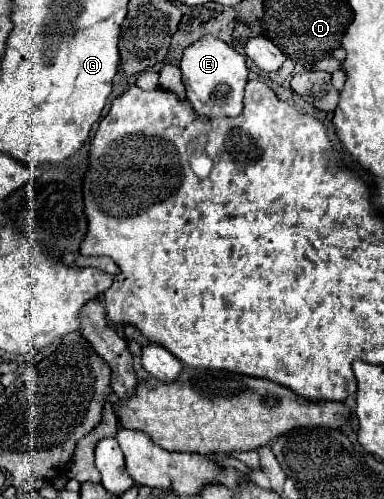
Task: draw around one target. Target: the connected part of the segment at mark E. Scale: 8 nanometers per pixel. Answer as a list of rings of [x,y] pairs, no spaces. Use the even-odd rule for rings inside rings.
[[[204,35],[196,43],[184,49],[180,69],[182,69],[184,87],[186,87],[186,97],[196,109],[196,113],[210,115],[210,117],[240,115],[244,85],[248,81],[248,67],[246,67],[244,55],[236,53],[228,43],[212,35]]]

